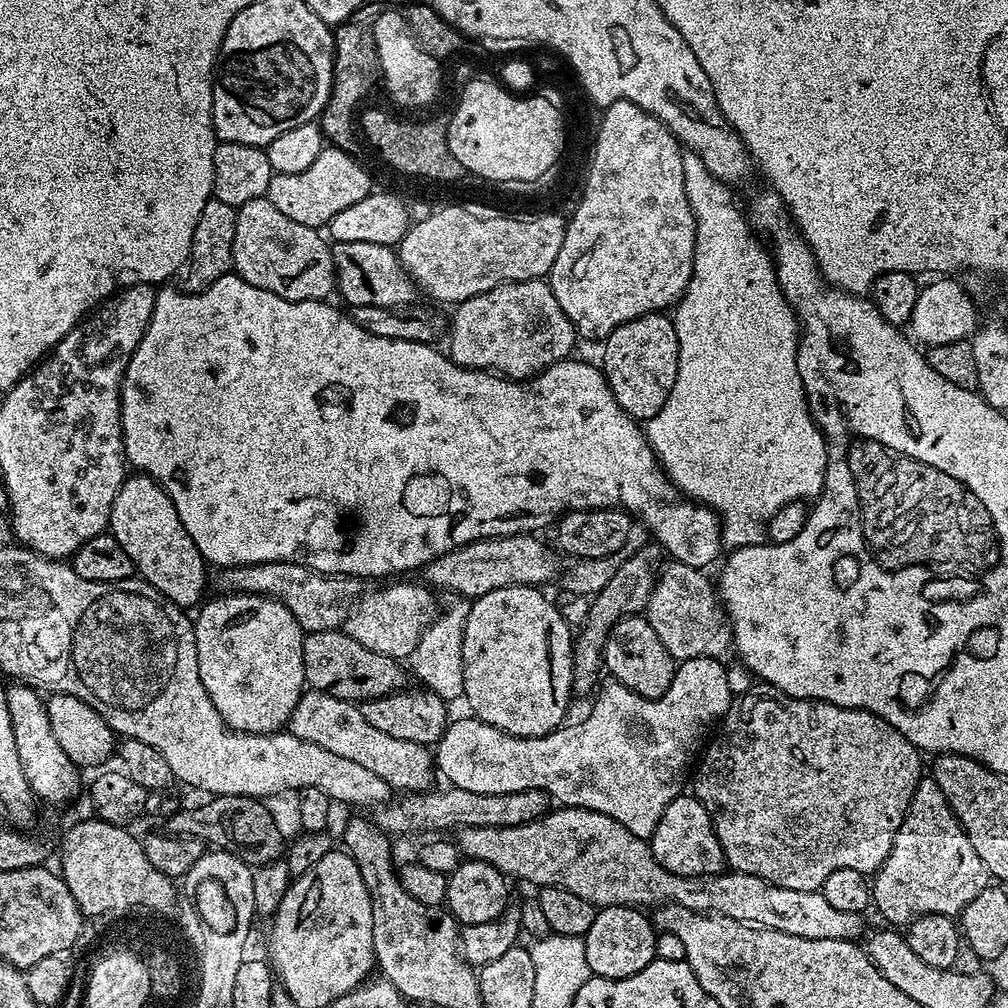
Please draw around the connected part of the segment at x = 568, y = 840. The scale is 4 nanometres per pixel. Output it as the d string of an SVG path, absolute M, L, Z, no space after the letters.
M560 806L555 810L529 824L509 828L461 828L454 843L461 857L486 862L506 878L525 880L535 886L565 888L597 906L681 904L695 912L729 916L744 924L773 928L798 938L856 942L860 935L865 935L865 917L834 910L823 891L786 890L786 886L774 886L754 874L731 870L703 878L676 876L656 861L651 843L630 834L622 822L614 822L614 818L589 808Z

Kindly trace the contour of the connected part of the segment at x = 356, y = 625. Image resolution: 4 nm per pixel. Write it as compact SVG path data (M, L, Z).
M392 584L381 592L365 591L352 605L343 622L342 630L347 636L362 642L362 646L378 654L393 656L399 661L411 657L418 646L420 635L438 615L436 600L428 593L431 591L417 584Z

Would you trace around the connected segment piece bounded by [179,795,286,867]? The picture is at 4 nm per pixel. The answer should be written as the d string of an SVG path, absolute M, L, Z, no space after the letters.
M222 795L207 800L209 801L200 807L192 806L179 810L181 816L192 816L192 820L196 820L191 839L199 839L218 848L231 847L233 841L248 850L247 854L244 854L246 862L257 867L270 864L283 855L286 848L285 839L278 832L261 799L252 796Z

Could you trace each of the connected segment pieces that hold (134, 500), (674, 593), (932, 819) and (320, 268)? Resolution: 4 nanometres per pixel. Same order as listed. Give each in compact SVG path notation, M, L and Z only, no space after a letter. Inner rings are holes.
M132 475L125 479L114 498L108 519L110 534L116 539L118 546L122 546L126 554L130 554L133 569L146 583L157 588L178 607L191 609L191 604L199 605L205 595L203 580L206 561L198 546L194 546L190 534L186 534L186 526L182 526L178 510L164 487L157 484L151 476Z
M672 560L661 567L648 599L646 615L650 626L654 626L654 634L658 634L658 638L662 638L662 646L666 646L666 650L678 662L703 656L724 658L724 655L730 652L732 626L726 619L726 613L720 603L720 597L713 581L711 584L704 575L705 573L699 568L686 566L682 562Z
M922 778L916 787L914 798L910 802L908 812L904 816L902 826L894 838L894 846L886 858L884 865L874 873L871 881L872 904L886 919L889 925L907 926L917 916L935 914L937 916L959 917L963 908L978 897L984 888L990 884L986 870L986 862L978 858L970 838L966 838L966 830L958 822L956 815L946 802L946 794L938 790L938 782L930 778Z
M266 198L246 202L236 209L232 243L232 267L235 275L250 282L250 286L258 286L258 290L266 290L278 298L286 298L294 302L328 300L331 292L337 291L336 271L329 241L327 239L324 241L320 235L317 229L302 226L302 222L293 222L290 218L286 218L286 214L281 214Z

